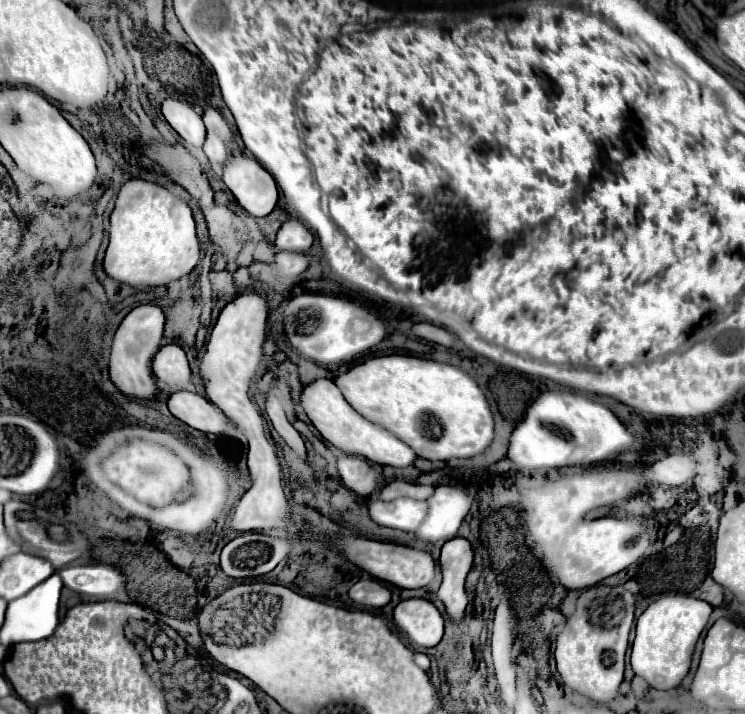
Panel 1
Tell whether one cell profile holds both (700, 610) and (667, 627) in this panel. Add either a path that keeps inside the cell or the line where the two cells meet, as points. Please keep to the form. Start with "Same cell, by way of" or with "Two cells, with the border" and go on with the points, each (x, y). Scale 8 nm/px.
Same cell, by way of (677, 609)

